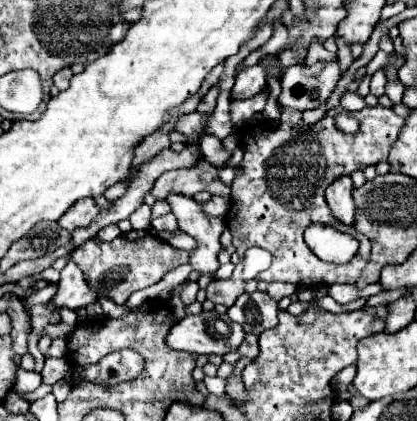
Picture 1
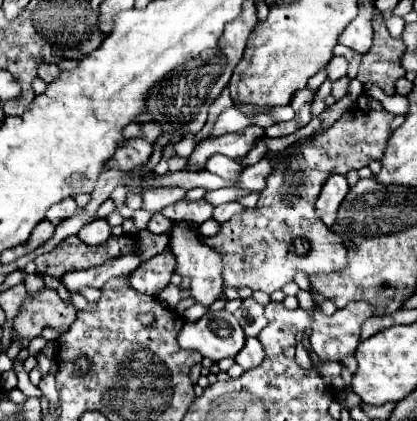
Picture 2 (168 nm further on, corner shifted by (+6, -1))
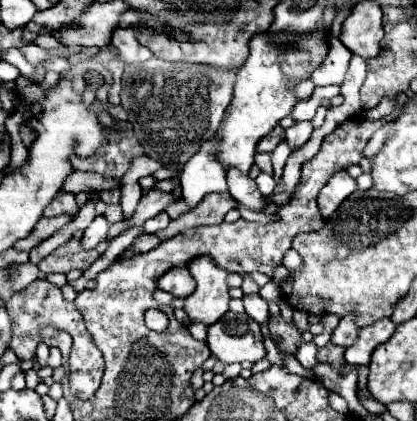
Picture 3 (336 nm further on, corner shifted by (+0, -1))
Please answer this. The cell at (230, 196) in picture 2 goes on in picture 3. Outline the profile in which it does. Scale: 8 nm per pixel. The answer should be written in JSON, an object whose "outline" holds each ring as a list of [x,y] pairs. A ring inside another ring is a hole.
{"outline":[[[261,172],[255,179],[258,189],[264,196],[271,196],[274,192],[276,182],[273,177]]]}

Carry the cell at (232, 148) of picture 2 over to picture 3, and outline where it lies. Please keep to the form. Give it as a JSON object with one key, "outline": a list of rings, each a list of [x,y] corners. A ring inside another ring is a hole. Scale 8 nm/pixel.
{"outline":[[[277,125],[277,127],[257,145],[257,151],[259,151],[259,153],[271,153],[283,139],[285,139],[285,129],[283,129],[281,125]]]}

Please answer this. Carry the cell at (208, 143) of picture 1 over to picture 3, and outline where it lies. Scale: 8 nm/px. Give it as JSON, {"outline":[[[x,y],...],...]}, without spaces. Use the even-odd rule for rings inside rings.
{"outline":[[[233,167],[227,171],[227,185],[231,197],[239,201],[243,207],[247,207],[249,211],[263,211],[269,203],[269,199],[259,193],[257,183],[249,179],[245,173],[235,171]]]}

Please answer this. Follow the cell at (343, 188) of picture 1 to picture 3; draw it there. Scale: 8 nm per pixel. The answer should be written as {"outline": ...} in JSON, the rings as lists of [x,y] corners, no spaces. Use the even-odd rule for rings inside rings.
{"outline":[[[347,171],[335,173],[327,181],[327,185],[323,187],[323,191],[319,191],[319,195],[317,195],[317,203],[319,203],[321,215],[325,219],[329,219],[335,213],[335,209],[355,191],[355,187],[357,187],[355,179],[351,179]]]}

